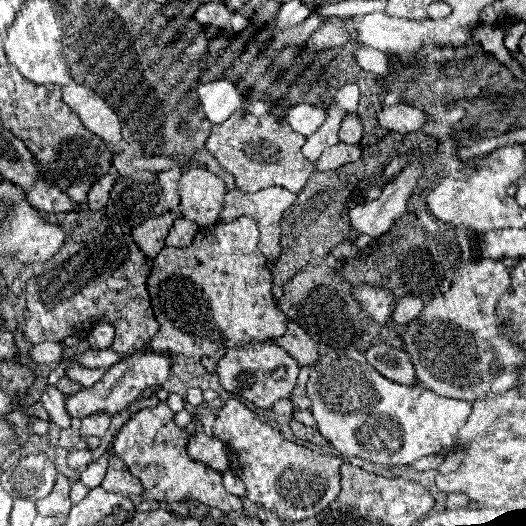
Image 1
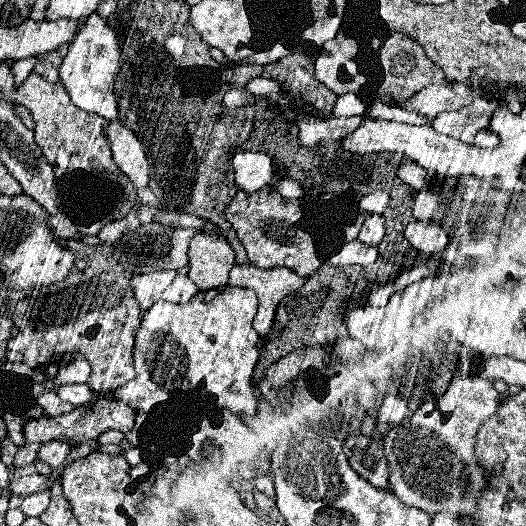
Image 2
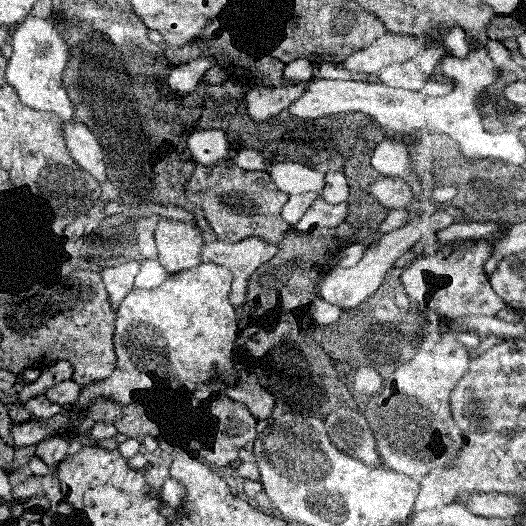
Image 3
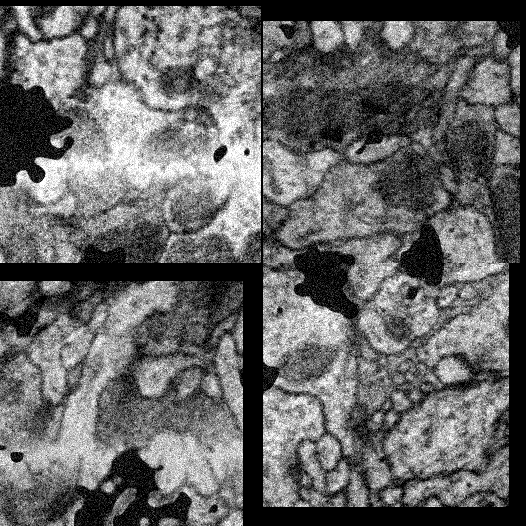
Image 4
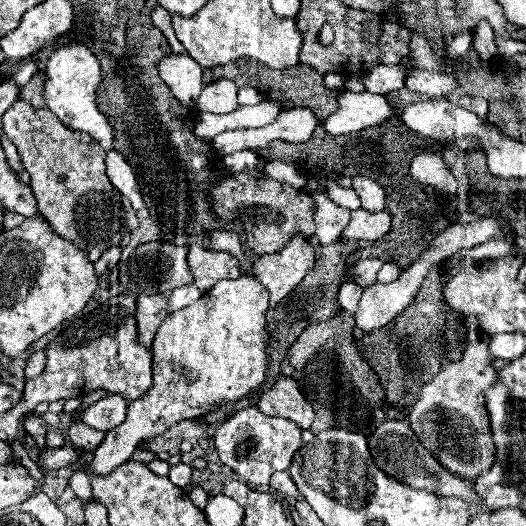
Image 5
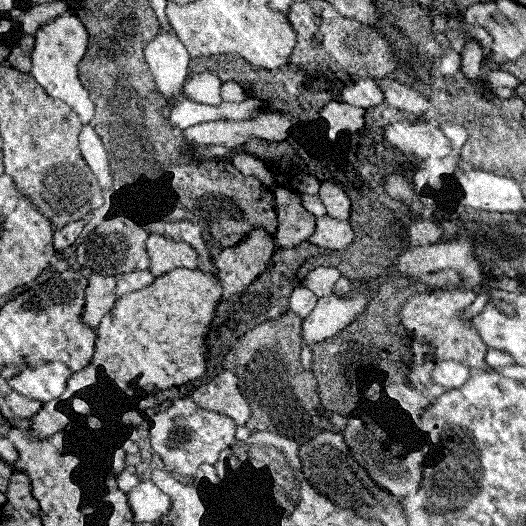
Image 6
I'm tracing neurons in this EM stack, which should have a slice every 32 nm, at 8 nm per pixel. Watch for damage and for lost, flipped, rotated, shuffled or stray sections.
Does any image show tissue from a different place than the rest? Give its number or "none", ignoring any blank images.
none

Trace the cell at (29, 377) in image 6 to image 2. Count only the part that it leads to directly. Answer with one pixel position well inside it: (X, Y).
(80, 395)

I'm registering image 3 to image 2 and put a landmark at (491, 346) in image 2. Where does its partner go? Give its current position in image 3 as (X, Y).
(457, 305)

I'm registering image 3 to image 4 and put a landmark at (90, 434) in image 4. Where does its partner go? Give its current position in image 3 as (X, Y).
(325, 109)

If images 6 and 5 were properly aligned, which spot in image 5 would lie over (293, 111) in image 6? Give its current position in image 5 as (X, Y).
(313, 108)

